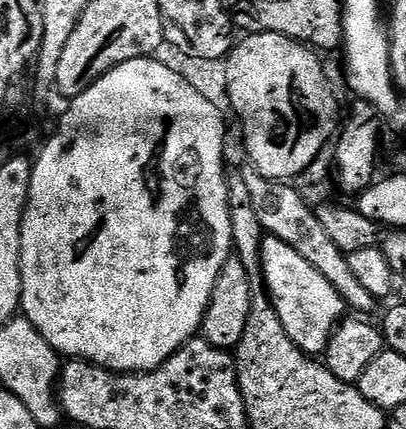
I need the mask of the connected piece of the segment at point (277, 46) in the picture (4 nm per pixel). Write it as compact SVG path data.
M254 32L241 39L234 43L225 64L231 106L236 119L241 119L241 128L245 131L248 163L255 170L259 170L263 178L292 181L300 177L301 172L311 166L311 162L315 162L315 158L334 139L338 131L339 119L337 120L337 100L333 97L336 96L334 89L330 88L325 78L325 64L320 60L322 57L314 49L283 34L270 32Z

